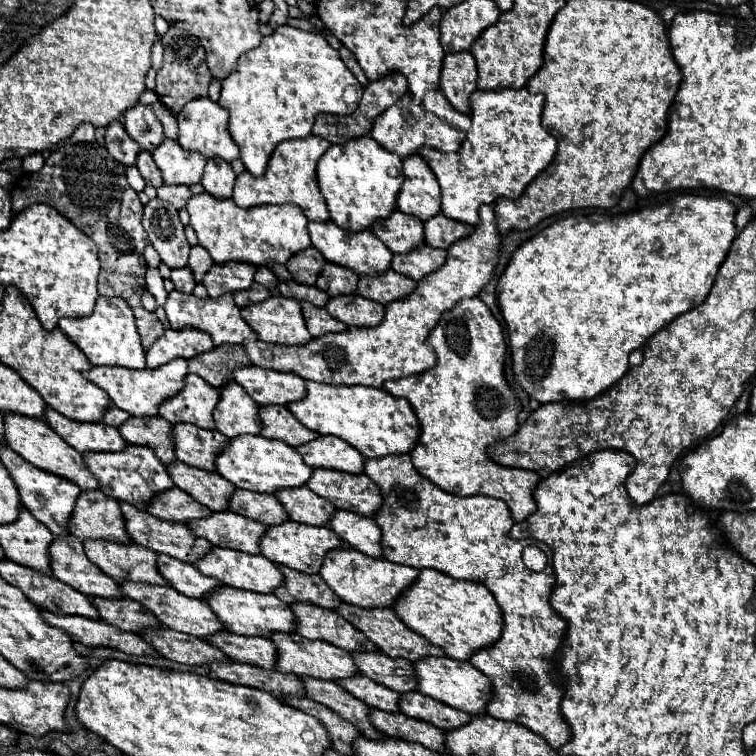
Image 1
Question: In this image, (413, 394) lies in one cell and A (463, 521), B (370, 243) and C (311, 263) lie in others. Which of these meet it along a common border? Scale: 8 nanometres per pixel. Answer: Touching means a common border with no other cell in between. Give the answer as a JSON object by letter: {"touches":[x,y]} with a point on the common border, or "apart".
{"A":{"touches":[460,495]},"B":"apart","C":"apart"}

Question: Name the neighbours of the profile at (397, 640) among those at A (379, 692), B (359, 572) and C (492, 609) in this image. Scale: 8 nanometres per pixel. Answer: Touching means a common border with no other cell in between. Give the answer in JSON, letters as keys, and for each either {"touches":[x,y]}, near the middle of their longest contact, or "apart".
{"A":"apart","B":{"touches":[365,608]},"C":{"touches":[418,632]}}

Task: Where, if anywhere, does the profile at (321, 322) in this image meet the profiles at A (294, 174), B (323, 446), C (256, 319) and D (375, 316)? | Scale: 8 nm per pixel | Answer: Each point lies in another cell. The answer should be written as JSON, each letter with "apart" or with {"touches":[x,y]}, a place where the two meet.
{"A":"apart","B":"apart","C":{"touches":[304,320]},"D":{"touches":[335,318]}}

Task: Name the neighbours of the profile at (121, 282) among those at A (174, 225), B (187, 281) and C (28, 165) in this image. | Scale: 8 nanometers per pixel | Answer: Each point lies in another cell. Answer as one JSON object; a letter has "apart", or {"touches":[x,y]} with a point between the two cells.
{"A":{"touches":[144,228]},"B":"apart","C":{"touches":[40,169]}}

